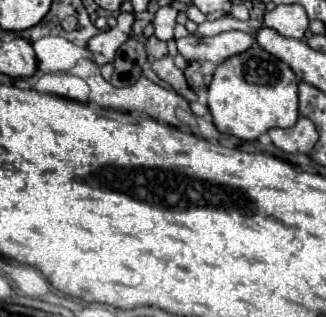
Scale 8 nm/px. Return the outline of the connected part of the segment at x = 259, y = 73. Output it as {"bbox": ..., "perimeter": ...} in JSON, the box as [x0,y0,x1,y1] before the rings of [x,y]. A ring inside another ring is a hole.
{"bbox":[208,44,298,140],"perimeter":[[[258,44],[242,54],[230,56],[216,66],[212,82],[208,86],[208,110],[214,118],[214,126],[222,134],[230,134],[240,140],[256,140],[270,128],[290,128],[298,120],[298,80],[288,64],[262,50]]]}

